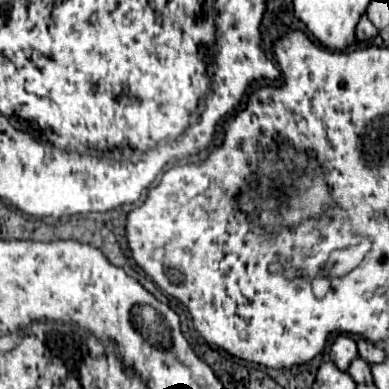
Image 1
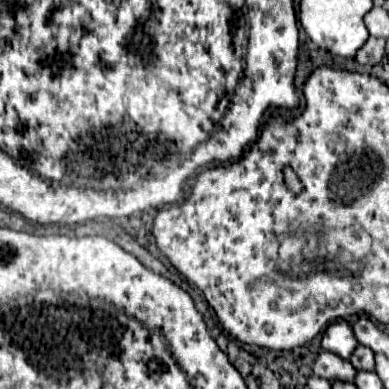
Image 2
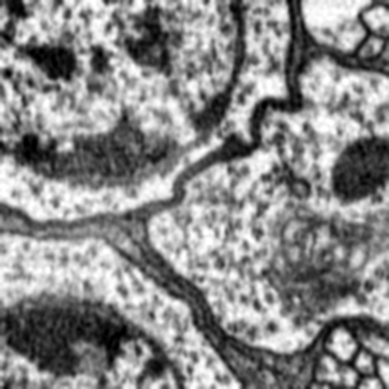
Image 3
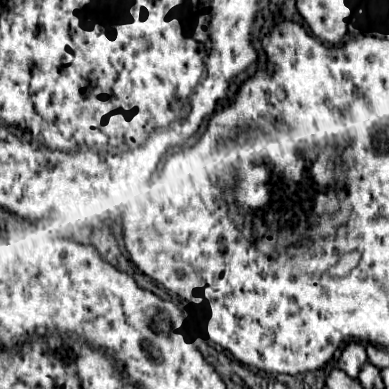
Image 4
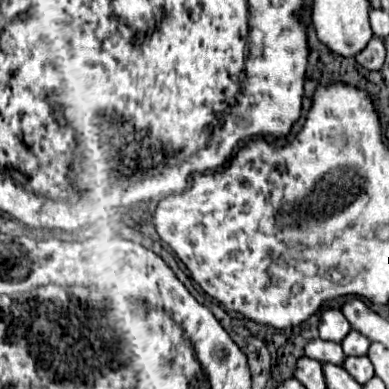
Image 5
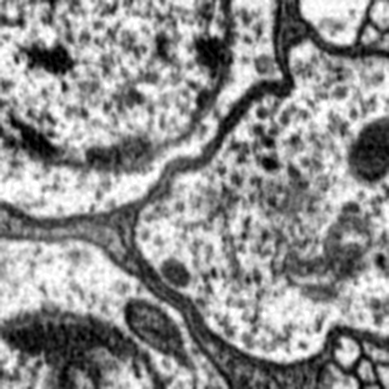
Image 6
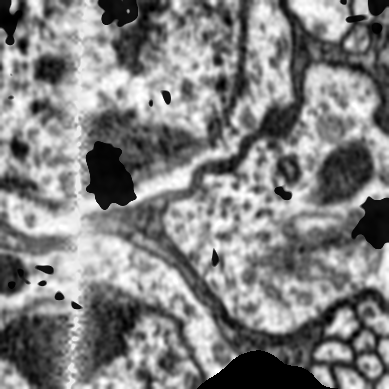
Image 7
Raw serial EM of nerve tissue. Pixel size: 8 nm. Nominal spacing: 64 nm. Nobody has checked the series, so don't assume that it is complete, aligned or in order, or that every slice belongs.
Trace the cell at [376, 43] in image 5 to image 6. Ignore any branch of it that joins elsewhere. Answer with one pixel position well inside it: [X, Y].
[370, 35]

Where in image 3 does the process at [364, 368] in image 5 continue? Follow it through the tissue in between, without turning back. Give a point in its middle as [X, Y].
[371, 388]

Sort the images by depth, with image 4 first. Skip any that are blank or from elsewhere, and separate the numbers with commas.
4, 1, 6, 3, 2, 7, 5

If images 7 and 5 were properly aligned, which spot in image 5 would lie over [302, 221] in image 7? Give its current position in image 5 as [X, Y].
[297, 232]

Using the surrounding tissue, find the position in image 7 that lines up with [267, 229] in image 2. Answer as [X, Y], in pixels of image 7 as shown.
[268, 218]

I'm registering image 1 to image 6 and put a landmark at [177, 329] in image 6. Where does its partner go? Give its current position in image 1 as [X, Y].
[174, 330]

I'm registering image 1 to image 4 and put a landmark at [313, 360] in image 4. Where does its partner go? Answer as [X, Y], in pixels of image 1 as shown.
[303, 358]

